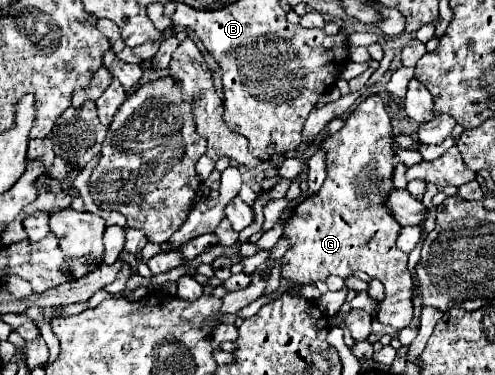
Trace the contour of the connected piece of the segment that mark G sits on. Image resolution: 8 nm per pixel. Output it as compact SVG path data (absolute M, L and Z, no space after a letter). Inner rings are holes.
M379 95L367 97L351 113L345 127L337 131L335 135L327 137L323 143L327 145L325 151L327 151L329 173L321 191L303 199L293 209L293 215L285 225L283 237L287 237L293 247L285 253L283 259L279 259L279 263L283 265L283 277L295 283L315 283L317 279L325 281L329 275L339 275L343 279L351 277L353 273L353 211L357 211L357 227L361 227L361 231L357 231L357 235L361 235L361 243L357 243L357 267L361 267L361 271L365 271L373 279L379 279L385 285L387 299L379 307L379 321L395 329L403 329L411 323L415 315L415 309L411 303L413 279L407 269L407 255L399 251L395 245L397 235L401 233L401 225L393 219L393 215L389 215L389 211L385 211L385 207L381 207L381 203L385 203L385 195L393 191L393 171L395 171L393 157L397 151L397 147L393 147L391 117L381 97Z

